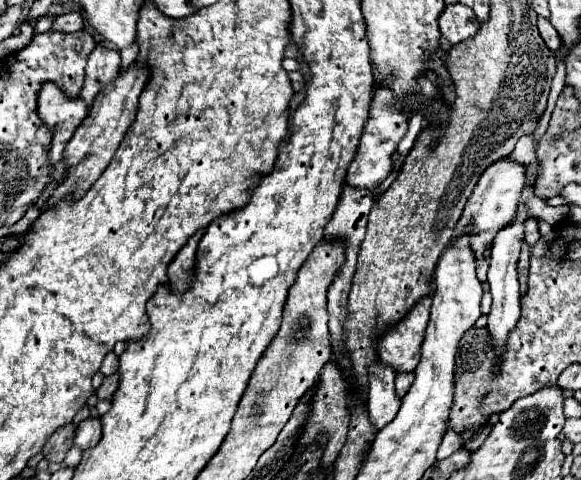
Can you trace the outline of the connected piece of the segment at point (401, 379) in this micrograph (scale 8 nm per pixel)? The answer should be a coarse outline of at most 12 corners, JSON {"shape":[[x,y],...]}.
{"shape":[[413,372],[397,374],[397,394],[403,398],[413,384]]}

